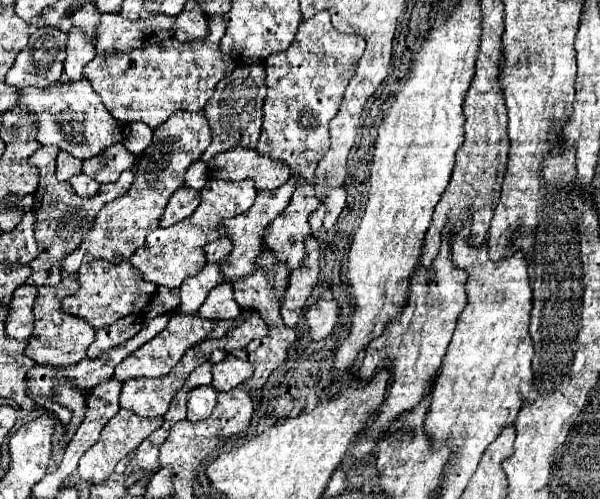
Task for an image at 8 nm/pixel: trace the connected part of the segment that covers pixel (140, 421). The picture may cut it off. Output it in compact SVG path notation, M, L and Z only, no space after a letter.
M119 409L119 413L115 417L111 417L107 427L103 427L99 441L93 447L89 447L83 453L83 457L79 459L79 469L77 469L79 477L87 483L101 483L103 479L107 479L113 473L115 465L123 457L127 457L131 451L135 451L141 445L141 441L147 439L161 425L163 425L163 417L149 419L149 417L139 417L139 415L135 415L133 411L127 411L127 409Z

